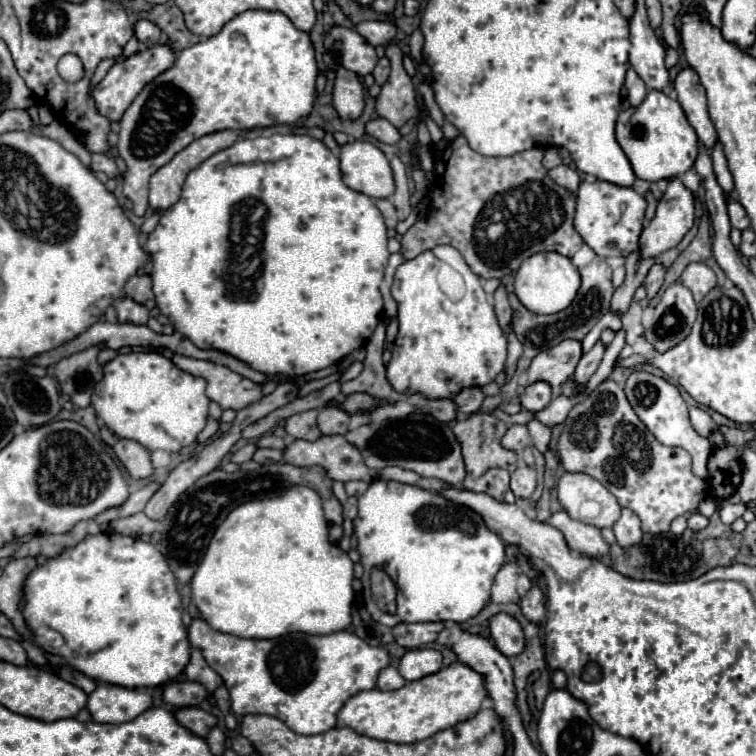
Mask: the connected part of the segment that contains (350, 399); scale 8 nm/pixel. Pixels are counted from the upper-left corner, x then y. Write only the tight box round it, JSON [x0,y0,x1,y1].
[341,394,381,414]

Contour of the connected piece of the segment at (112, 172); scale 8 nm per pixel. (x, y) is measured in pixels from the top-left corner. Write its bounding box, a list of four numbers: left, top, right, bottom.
[91,154,117,178]

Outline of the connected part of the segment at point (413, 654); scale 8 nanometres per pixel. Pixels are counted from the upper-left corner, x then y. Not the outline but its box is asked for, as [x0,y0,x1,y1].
[399,648,443,682]

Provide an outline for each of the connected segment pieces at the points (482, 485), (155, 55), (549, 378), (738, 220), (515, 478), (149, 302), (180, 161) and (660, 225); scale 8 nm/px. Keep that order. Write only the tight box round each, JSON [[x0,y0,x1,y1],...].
[[469,468,509,498],[93,44,175,122],[527,340,581,392],[725,194,749,230],[511,464,537,498],[125,274,155,308],[149,130,239,210],[639,180,695,258]]

